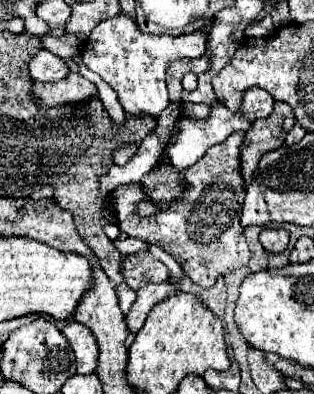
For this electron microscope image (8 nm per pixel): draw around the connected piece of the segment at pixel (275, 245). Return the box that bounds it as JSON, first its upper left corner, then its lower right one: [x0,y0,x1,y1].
[259,228,289,254]

